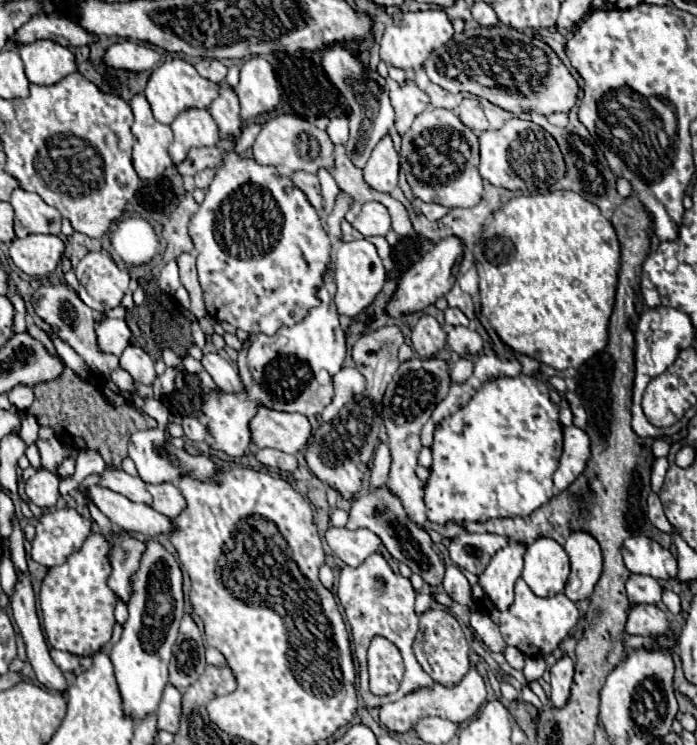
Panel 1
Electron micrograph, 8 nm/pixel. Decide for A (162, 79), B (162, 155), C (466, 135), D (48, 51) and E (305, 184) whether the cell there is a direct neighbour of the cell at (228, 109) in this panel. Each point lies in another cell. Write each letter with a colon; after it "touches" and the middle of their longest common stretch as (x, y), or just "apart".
A: touches (216, 96)
B: apart
C: apart
D: apart
E: apart

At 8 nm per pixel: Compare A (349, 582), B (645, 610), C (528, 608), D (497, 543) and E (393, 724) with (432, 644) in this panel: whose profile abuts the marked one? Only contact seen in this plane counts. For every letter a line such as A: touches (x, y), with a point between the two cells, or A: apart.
A: touches (414, 654)
B: apart
C: apart
D: apart
E: touches (455, 683)

